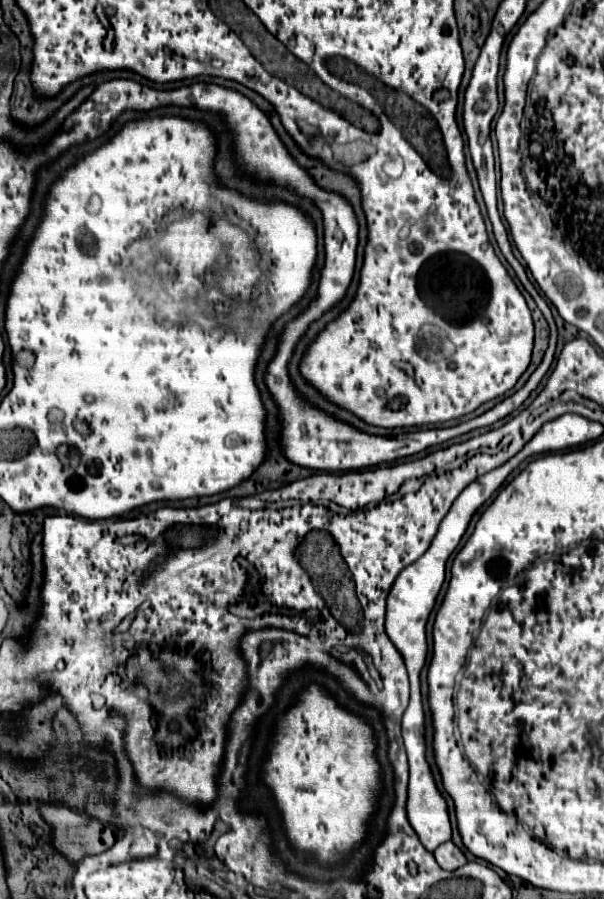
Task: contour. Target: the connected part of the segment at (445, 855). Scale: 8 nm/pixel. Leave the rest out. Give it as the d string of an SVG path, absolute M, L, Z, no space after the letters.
M447 841L447 843L443 843L443 845L439 845L437 849L435 849L435 859L437 859L437 863L445 869L445 871L453 871L453 869L459 869L459 867L463 867L465 863L467 863L467 859L465 859L465 853L453 843L453 841Z

